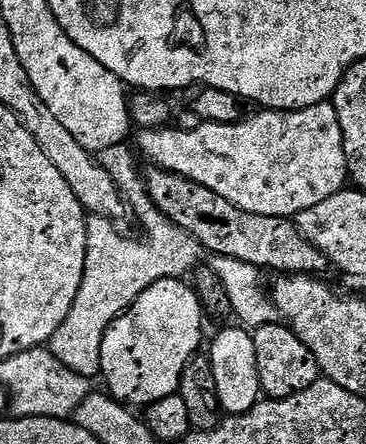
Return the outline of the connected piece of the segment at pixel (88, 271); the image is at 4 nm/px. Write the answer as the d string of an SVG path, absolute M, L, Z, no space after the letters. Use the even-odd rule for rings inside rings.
M127 145L110 147L98 152L97 158L123 192L133 215L139 218L139 223L143 226L143 247L111 247L115 243L115 235L111 231L99 231L96 235L94 232L93 237L88 238L85 273L81 289L77 289L77 301L73 301L69 317L61 321L61 329L53 333L49 344L53 357L57 357L62 365L75 374L88 377L98 376L101 372L101 341L105 341L105 333L111 328L111 322L128 311L131 302L141 297L141 293L145 293L149 285L162 279L187 277L205 258L202 245L189 233L185 233L185 229L169 221L169 217L165 217L165 213L161 213L157 205L153 205L144 176L141 171L139 175L135 168L136 156L133 151L131 156L129 148ZM166 239L175 243L176 249L187 255L187 260L175 259L175 251L166 243Z

